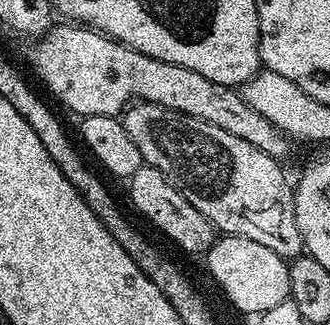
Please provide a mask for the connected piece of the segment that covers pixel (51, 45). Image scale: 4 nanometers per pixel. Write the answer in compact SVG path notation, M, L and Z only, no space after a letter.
M78 23L55 24L47 33L42 34L33 42L34 50L30 53L30 61L38 72L38 77L50 88L50 93L62 105L67 105L79 118L92 115L108 115L118 117L131 103L147 101L177 113L187 113L201 121L220 127L220 131L228 131L228 135L236 135L236 139L244 139L244 143L252 143L252 147L260 147L264 155L272 155L286 159L292 148L292 142L276 123L268 123L260 111L256 111L243 99L237 88L212 83L212 79L204 79L204 75L196 75L196 71L188 71L188 67L176 67L172 63L164 63L160 59L152 59L135 49L129 49L98 32L93 27L83 27Z

